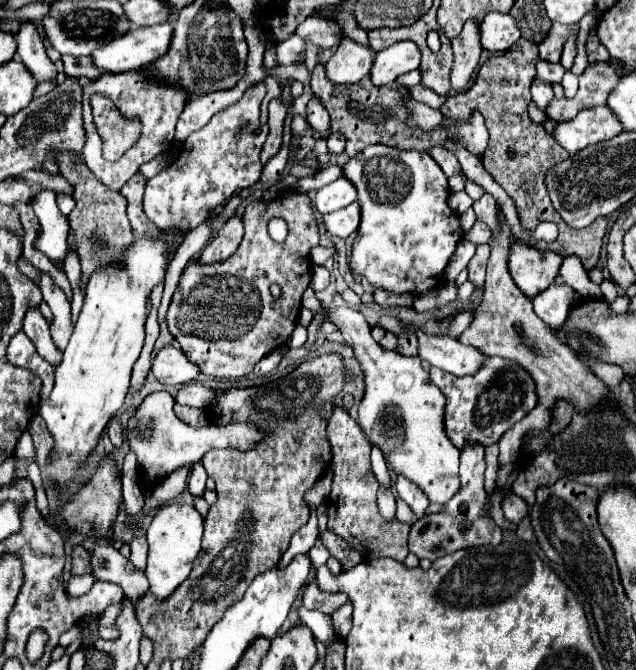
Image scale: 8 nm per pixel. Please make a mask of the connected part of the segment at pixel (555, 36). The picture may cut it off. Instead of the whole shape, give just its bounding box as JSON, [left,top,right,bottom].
[538,23,580,63]

